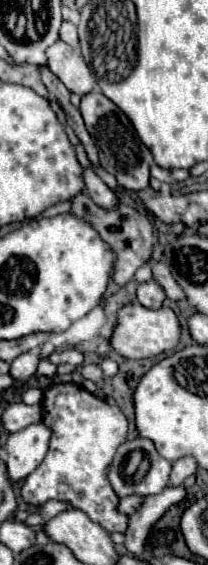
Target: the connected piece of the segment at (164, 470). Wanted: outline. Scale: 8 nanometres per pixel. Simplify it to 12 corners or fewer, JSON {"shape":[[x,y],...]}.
{"shape":[[149,439],[125,441],[107,479],[117,497],[167,487],[171,463]]}

